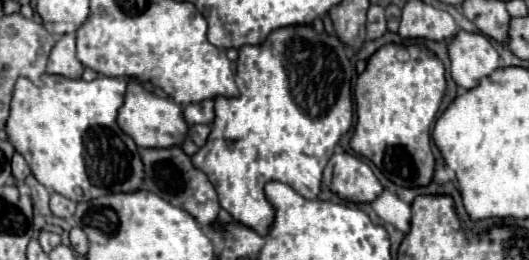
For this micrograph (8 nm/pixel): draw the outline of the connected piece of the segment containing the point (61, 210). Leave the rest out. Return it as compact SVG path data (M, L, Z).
M52 192L50 194L50 210L58 218L70 218L74 214L74 210L76 210L76 202L70 200L70 198L66 198L66 196L62 196L62 194Z

